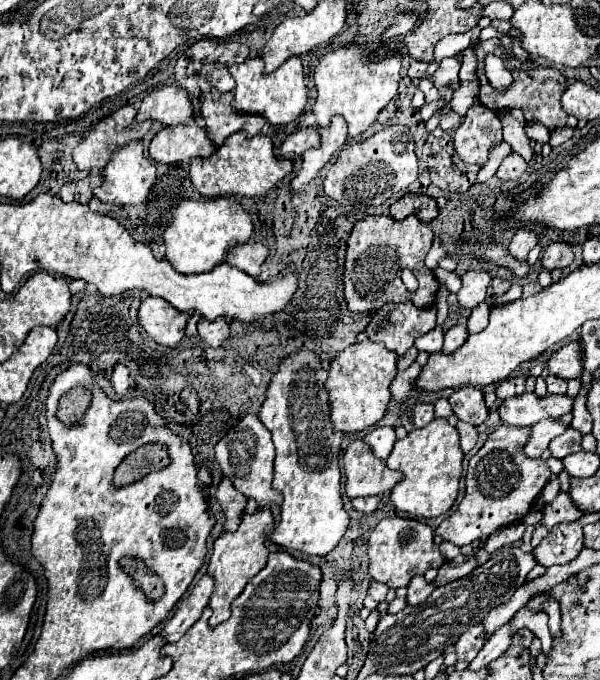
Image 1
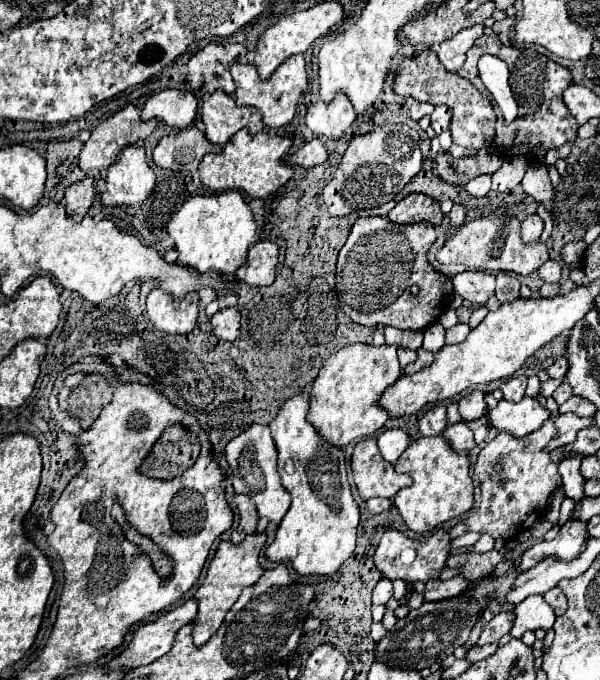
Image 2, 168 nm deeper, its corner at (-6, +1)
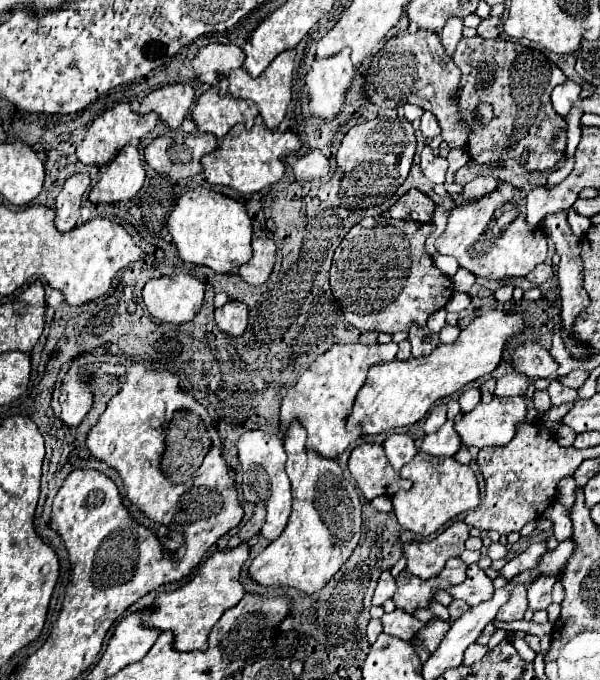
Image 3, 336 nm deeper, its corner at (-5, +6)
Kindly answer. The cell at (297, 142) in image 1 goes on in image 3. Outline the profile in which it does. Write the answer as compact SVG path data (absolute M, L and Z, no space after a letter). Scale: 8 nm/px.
M312 149L304 155L288 155L286 163L294 169L296 179L326 177L330 173L330 159L318 149Z

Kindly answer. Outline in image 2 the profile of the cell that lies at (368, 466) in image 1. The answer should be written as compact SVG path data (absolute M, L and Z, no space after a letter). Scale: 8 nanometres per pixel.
M373 436L361 440L355 446L351 456L351 470L359 496L363 500L375 496L393 498L401 488L411 486L411 476L395 472L393 464L383 460Z

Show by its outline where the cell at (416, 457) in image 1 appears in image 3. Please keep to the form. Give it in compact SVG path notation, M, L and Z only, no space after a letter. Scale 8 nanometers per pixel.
M418 451L414 455L414 461L406 463L400 469L400 477L410 479L412 487L408 491L400 489L396 495L392 495L394 513L404 529L420 535L432 535L452 517L460 515L462 511L476 509L480 503L474 471L470 469L470 465L458 463L454 457L434 457Z

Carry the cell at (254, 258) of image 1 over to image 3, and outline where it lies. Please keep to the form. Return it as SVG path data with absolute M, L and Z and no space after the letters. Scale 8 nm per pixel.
M258 237L252 241L252 259L238 269L238 275L250 285L262 285L272 273L276 259L276 245L272 239Z

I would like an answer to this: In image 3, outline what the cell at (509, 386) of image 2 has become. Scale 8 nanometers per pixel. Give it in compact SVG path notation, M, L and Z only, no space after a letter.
M512 373L512 375L504 375L498 379L494 395L498 395L498 397L524 395L526 387L528 387L528 377L524 373Z

